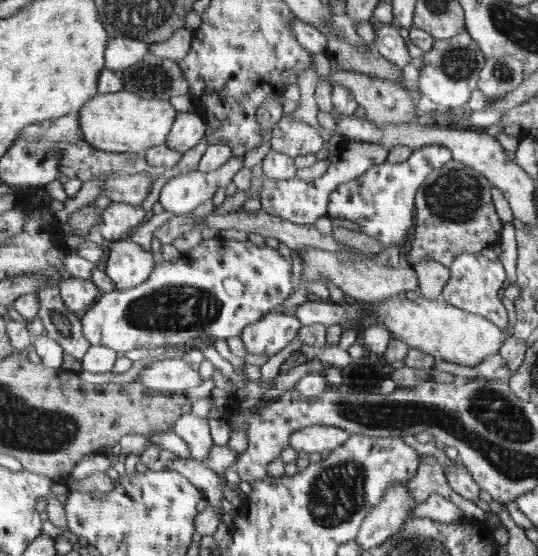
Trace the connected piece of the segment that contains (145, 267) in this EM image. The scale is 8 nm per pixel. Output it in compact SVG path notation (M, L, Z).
M129 239L114 240L109 247L105 273L116 289L137 287L151 277L155 269L153 249L143 249L139 243Z

